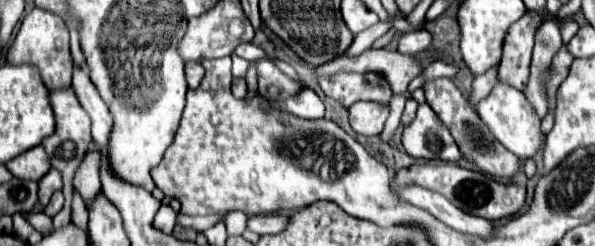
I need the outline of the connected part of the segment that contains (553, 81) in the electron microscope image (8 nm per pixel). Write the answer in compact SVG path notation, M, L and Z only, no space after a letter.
M564 44L564 46L554 54L554 58L552 58L552 68L550 68L552 78L550 78L550 82L548 82L550 98L552 98L552 102L550 102L552 112L556 110L556 90L558 90L558 86L562 84L562 80L568 76L570 64L574 62L574 56L572 56L572 54L568 54L566 50L568 50L568 48L566 48L566 44Z

